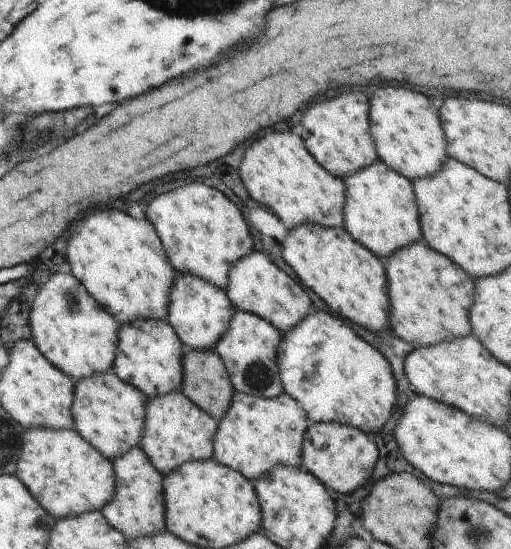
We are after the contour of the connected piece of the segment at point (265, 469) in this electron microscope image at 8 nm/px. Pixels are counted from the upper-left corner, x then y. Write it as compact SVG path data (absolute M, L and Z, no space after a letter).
M234 392L229 410L225 416L217 420L217 430L214 436L214 458L219 464L240 472L253 483L269 473L277 465L303 468L302 444L310 421L300 405L294 398L283 392L272 399L257 397L255 395Z

